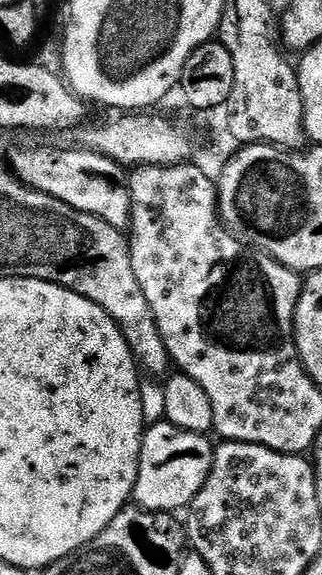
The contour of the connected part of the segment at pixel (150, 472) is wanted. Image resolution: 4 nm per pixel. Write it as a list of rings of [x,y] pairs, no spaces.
[[[154,422],[142,436],[141,442],[141,455],[138,461],[138,469],[137,469],[137,479],[136,479],[136,487],[133,489],[133,499],[134,502],[143,509],[147,510],[155,510],[157,512],[178,512],[183,507],[188,508],[192,506],[194,499],[197,497],[199,491],[202,490],[203,486],[206,485],[206,481],[209,478],[209,473],[213,470],[213,455],[215,452],[214,442],[209,441],[209,437],[206,434],[195,433],[195,432],[183,432],[179,428],[175,428],[173,424],[169,422]]]

